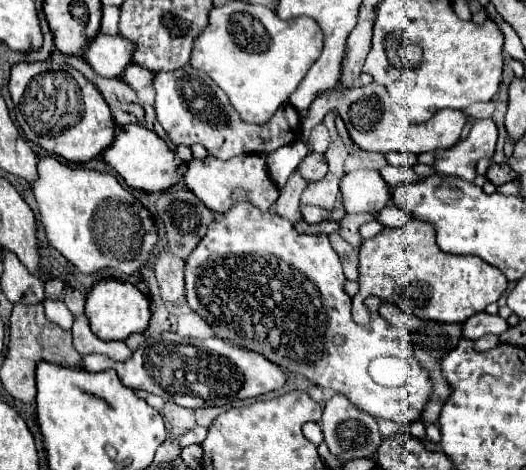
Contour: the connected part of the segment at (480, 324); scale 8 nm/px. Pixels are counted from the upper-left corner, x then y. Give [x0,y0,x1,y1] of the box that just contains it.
[462,313,508,339]

